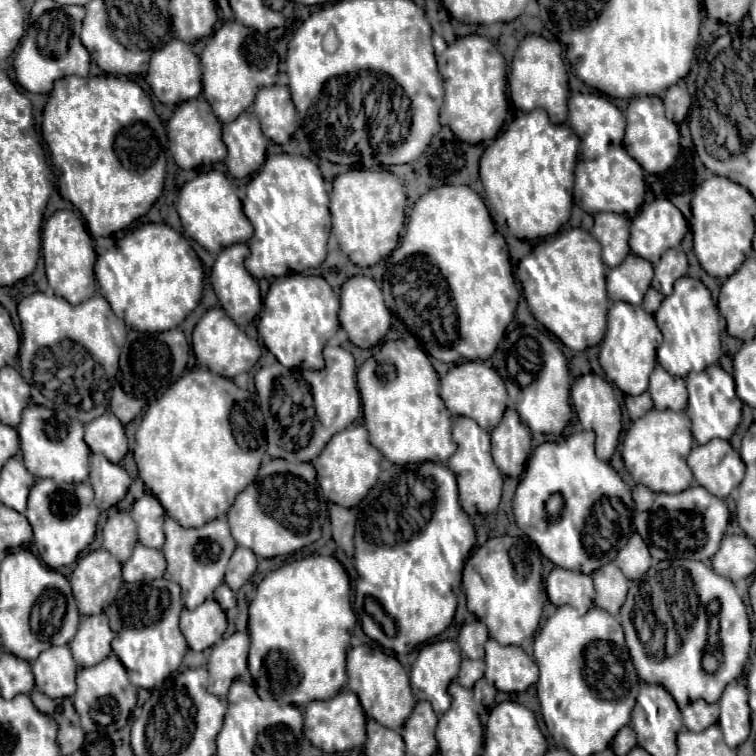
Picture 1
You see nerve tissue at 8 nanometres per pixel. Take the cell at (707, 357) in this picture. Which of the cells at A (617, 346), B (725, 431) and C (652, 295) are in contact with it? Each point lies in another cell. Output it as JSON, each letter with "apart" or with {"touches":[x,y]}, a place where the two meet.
{"A":{"touches":[660,332]},"B":{"touches":[702,369]},"C":{"touches":[658,307]}}

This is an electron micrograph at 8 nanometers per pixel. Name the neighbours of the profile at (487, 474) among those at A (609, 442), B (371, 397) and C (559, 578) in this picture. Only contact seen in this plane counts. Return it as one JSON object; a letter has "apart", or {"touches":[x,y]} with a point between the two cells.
{"A":"apart","B":{"touches":[452,440]},"C":"apart"}

